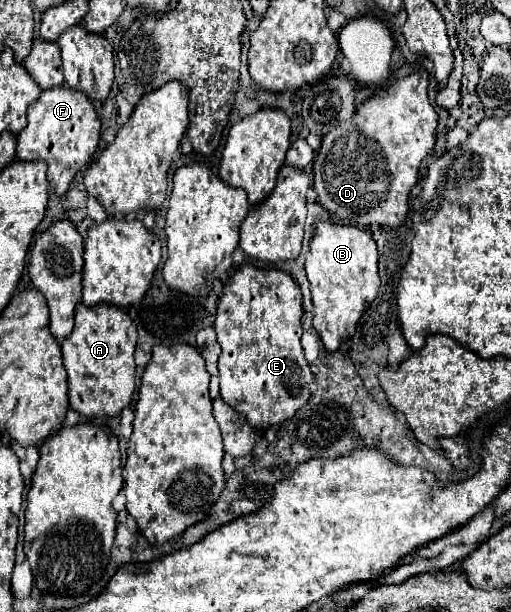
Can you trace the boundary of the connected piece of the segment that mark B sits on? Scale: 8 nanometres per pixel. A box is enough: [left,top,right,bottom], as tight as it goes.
[306,221,378,353]

